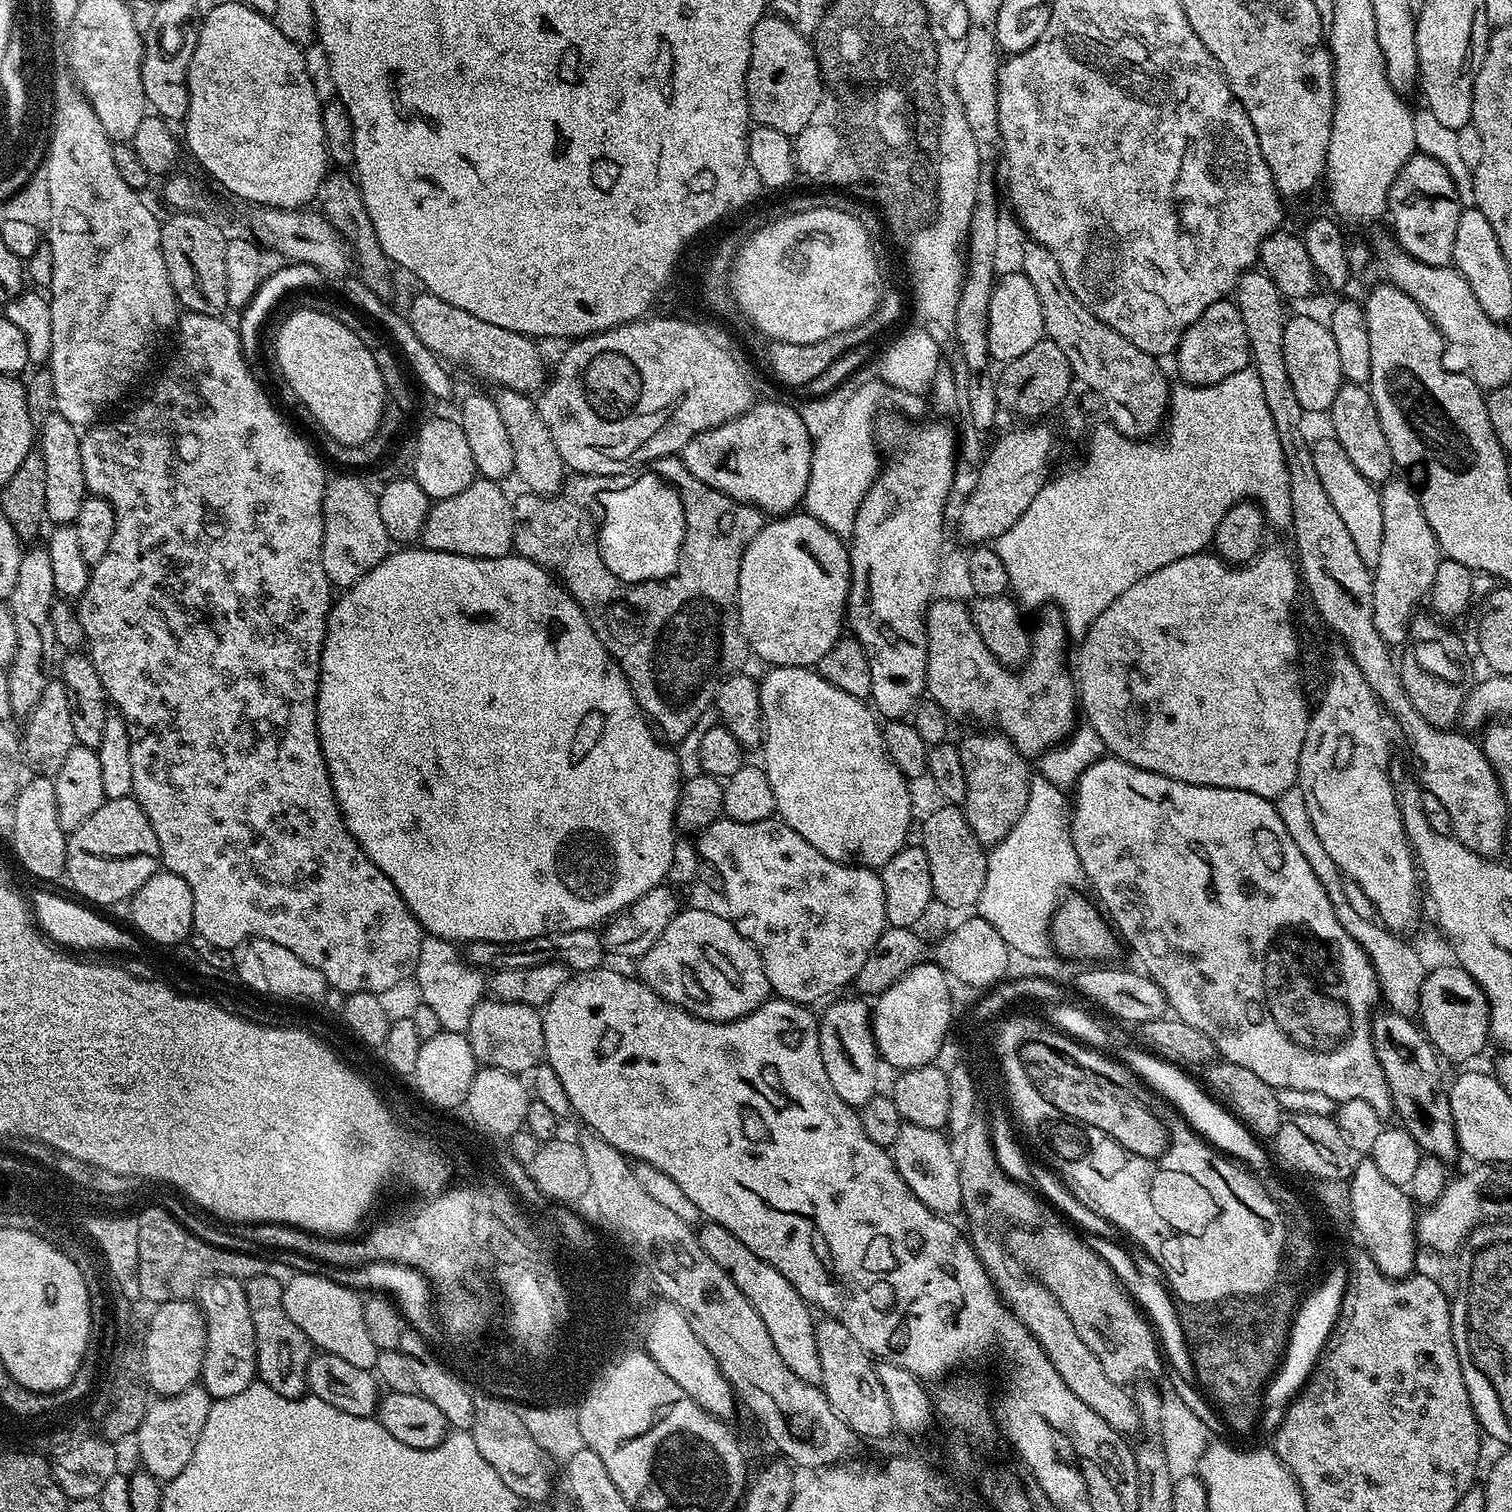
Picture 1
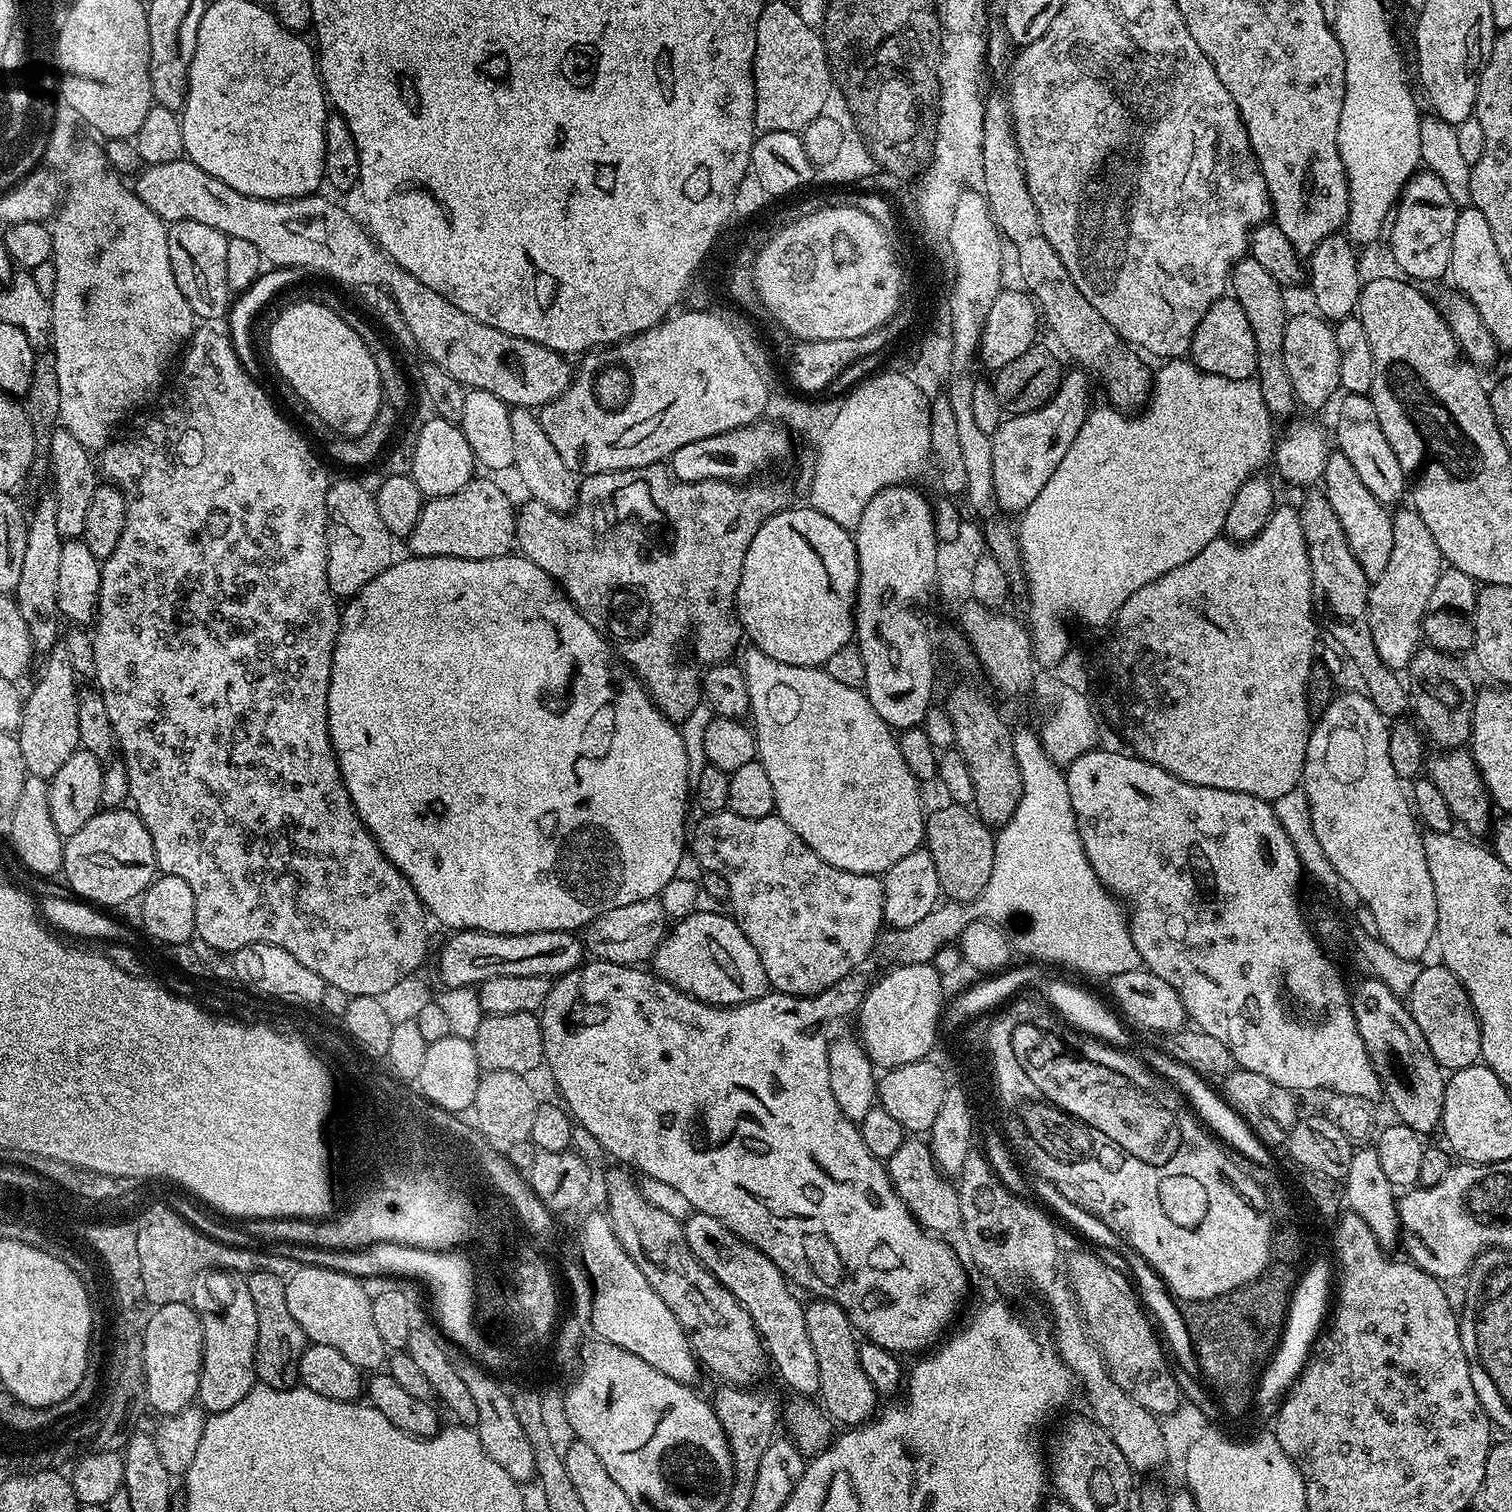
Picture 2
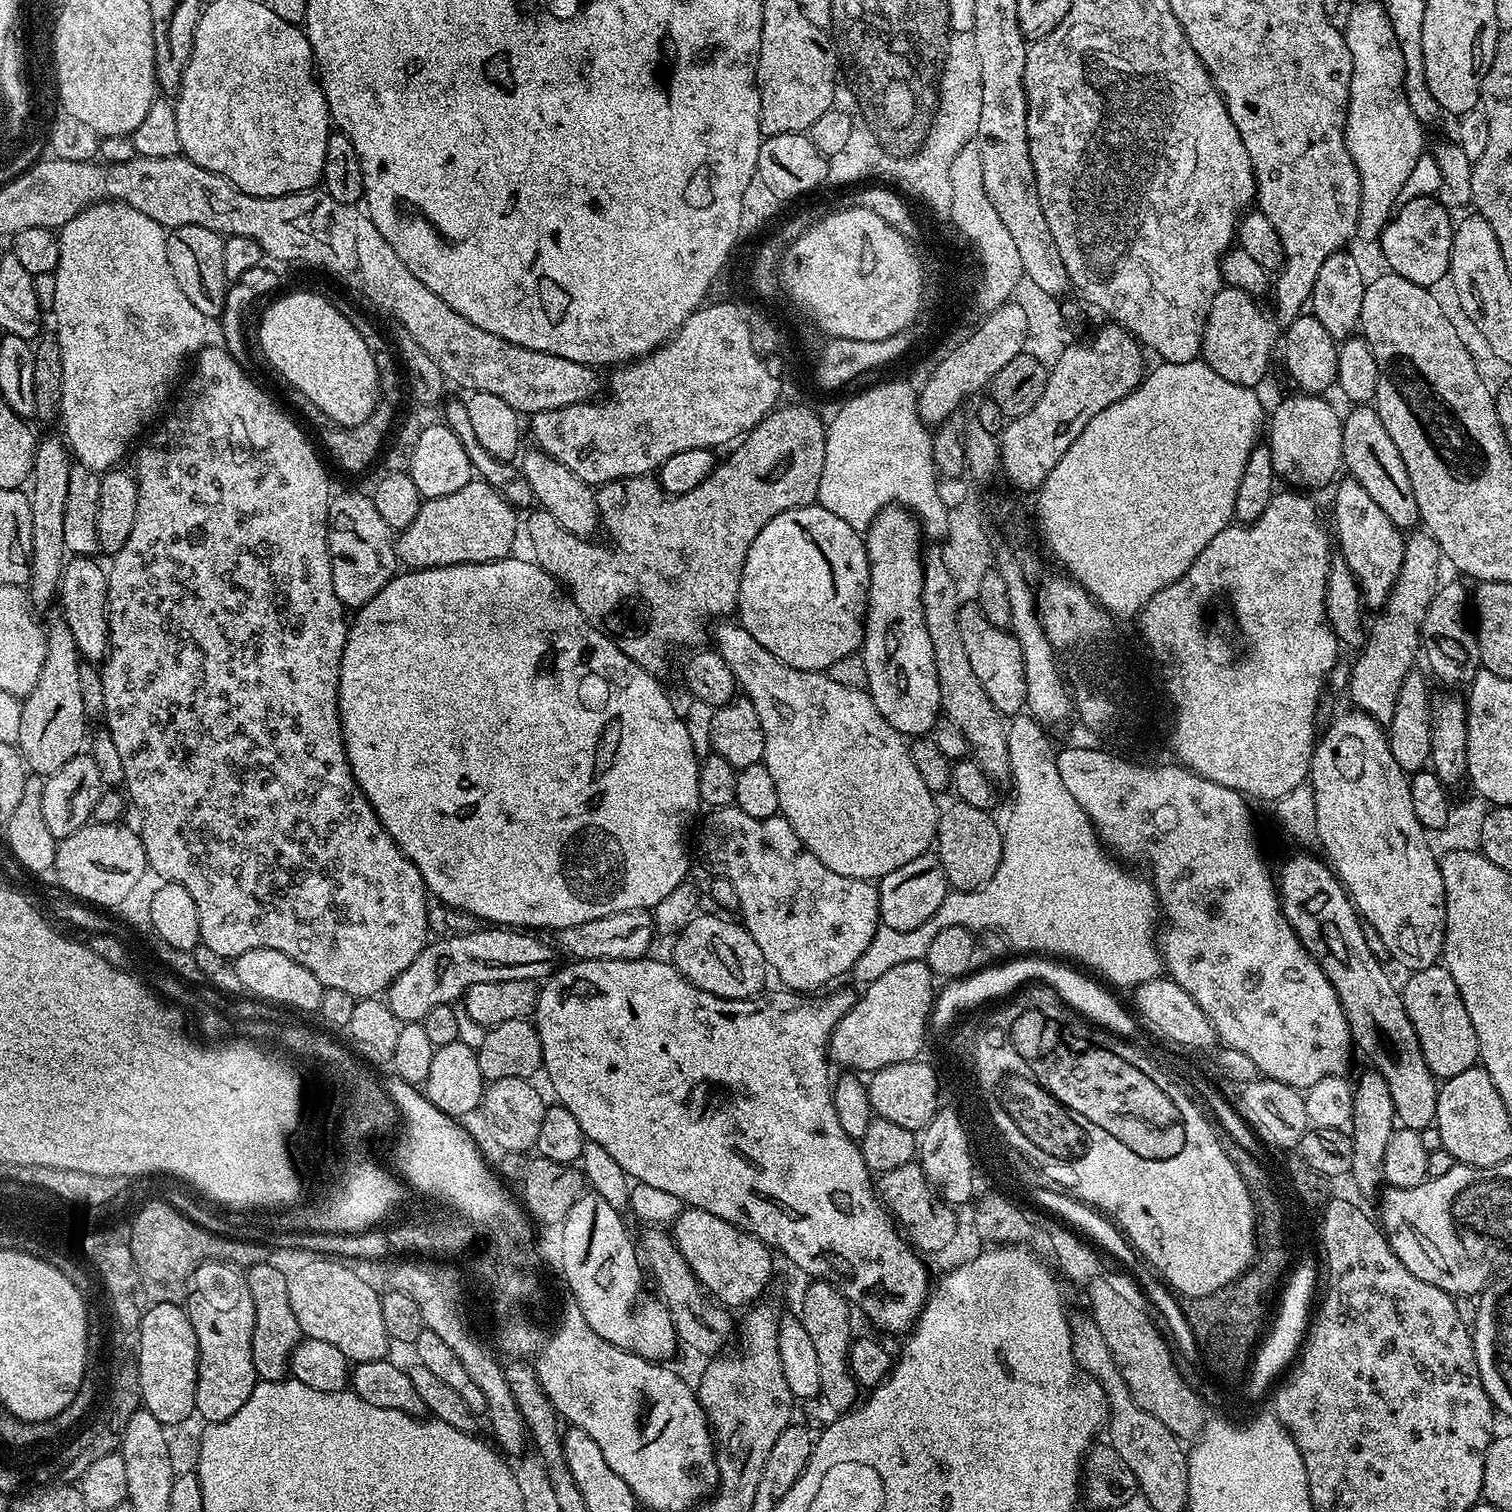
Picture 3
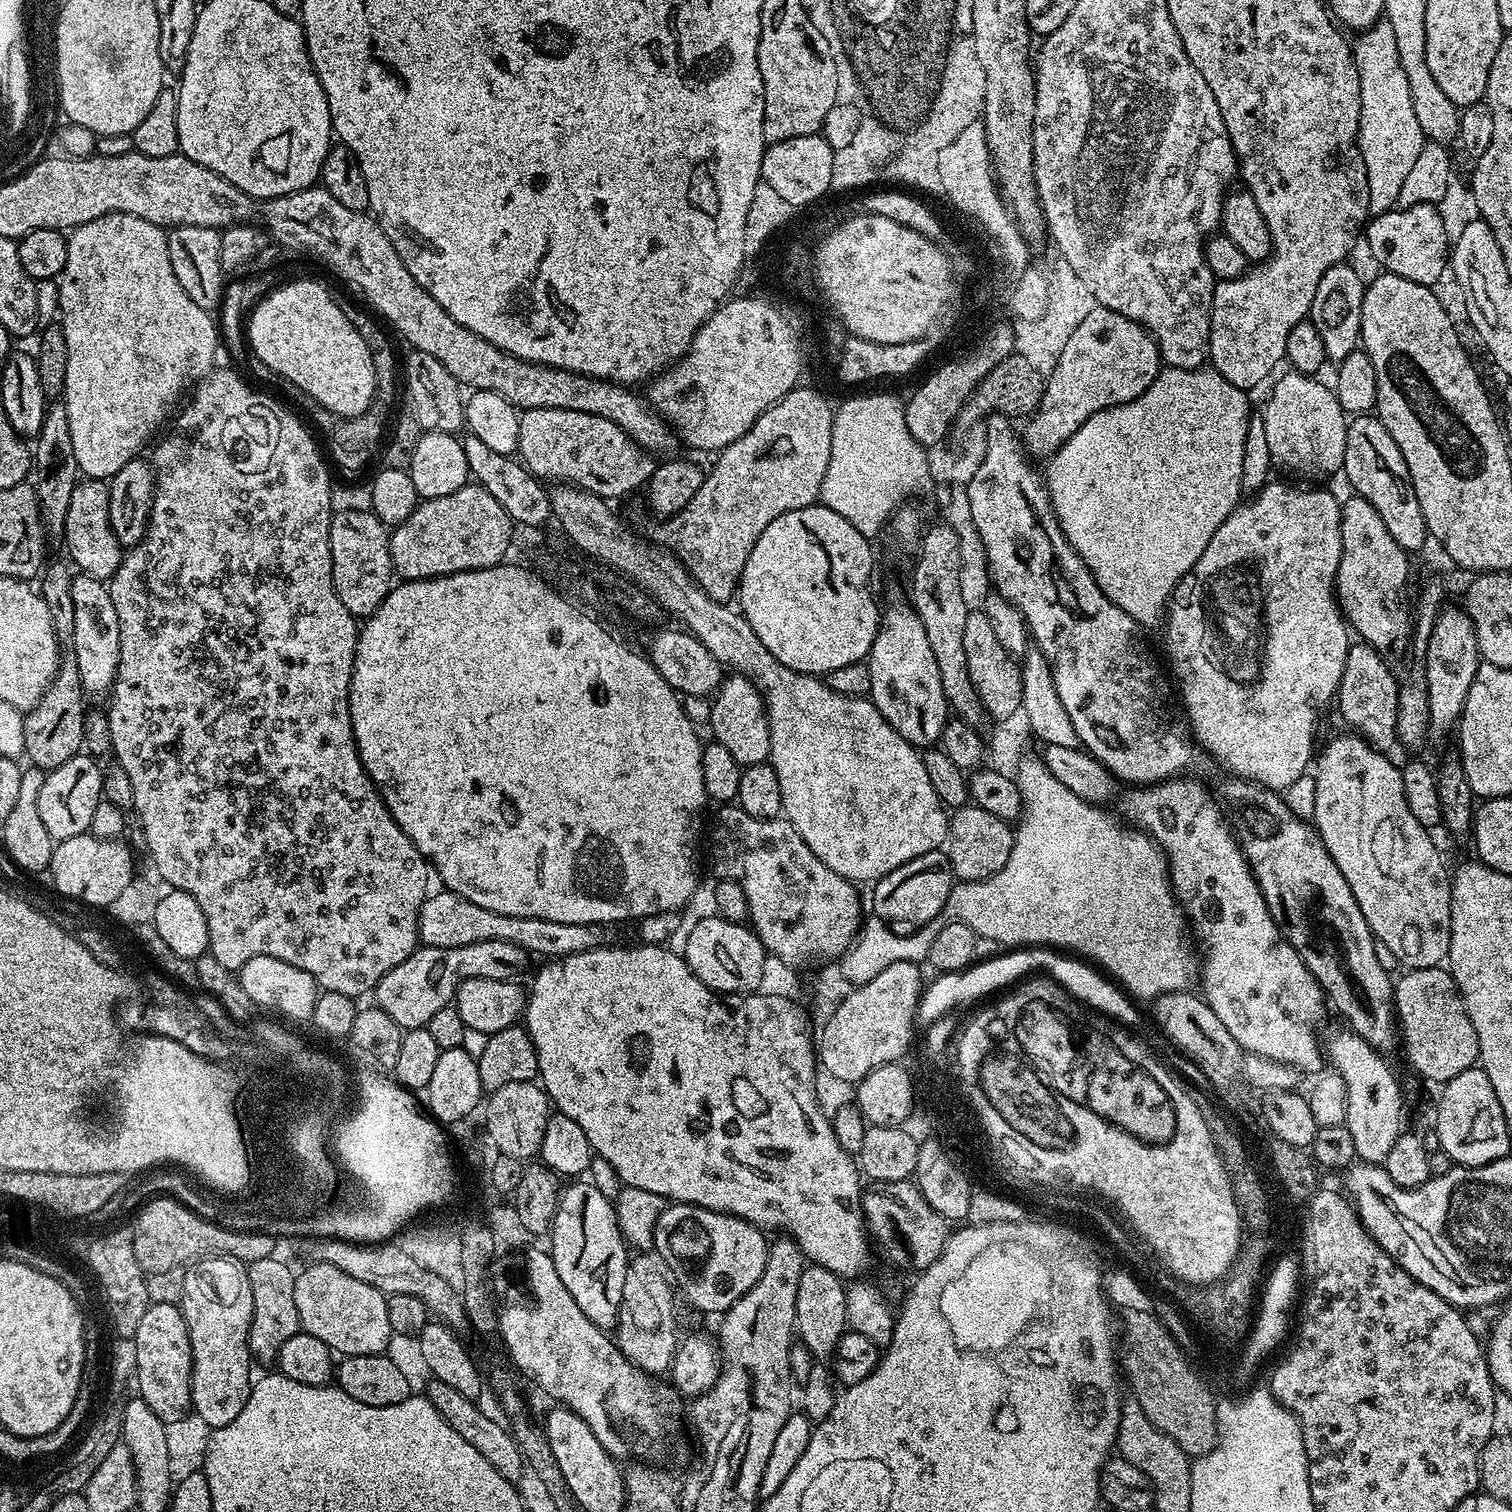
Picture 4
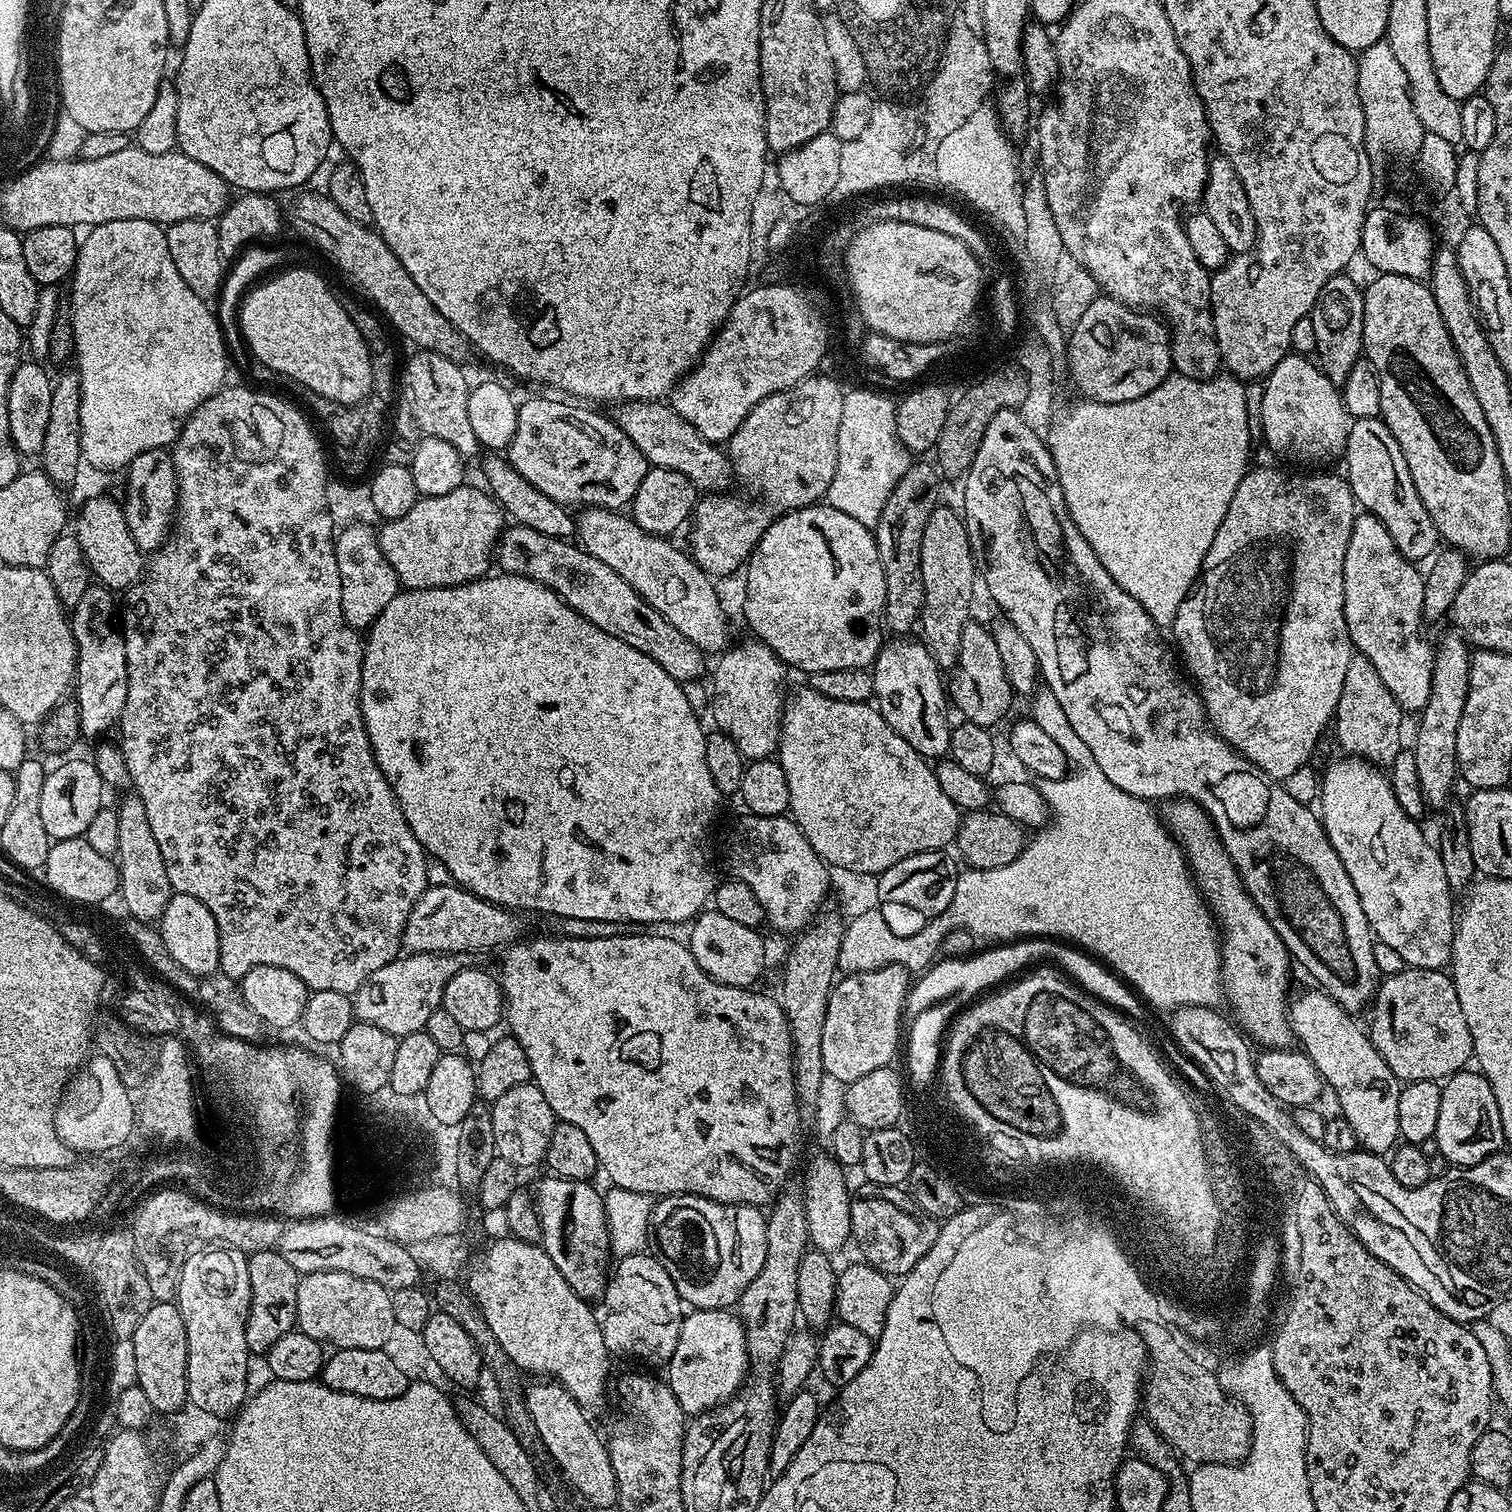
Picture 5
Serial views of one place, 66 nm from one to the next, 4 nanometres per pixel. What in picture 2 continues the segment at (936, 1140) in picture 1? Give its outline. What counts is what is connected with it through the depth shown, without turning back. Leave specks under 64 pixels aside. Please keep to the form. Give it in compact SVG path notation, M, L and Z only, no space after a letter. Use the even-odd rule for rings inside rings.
M905 1138L902 1146L898 1148L886 1162L888 1177L892 1179L892 1189L906 1202L912 1211L912 1217L924 1227L925 1232L933 1234L948 1234L961 1227L960 1203L956 1193L956 1184L947 1184L945 1177L935 1160L932 1159L932 1149L929 1141L924 1138Z

